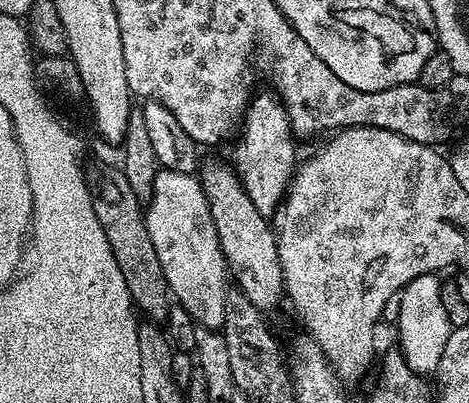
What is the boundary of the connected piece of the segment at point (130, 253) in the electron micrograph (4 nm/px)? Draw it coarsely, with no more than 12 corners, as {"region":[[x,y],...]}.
{"region":[[89,167],[94,214],[133,305],[164,322],[170,293],[142,202],[119,167]]}

